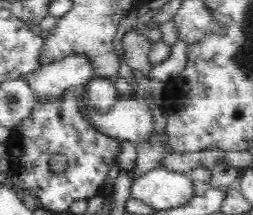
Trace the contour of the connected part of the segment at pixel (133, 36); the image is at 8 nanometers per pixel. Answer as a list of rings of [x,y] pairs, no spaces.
[[[136,29],[127,31],[122,38],[123,60],[132,70],[140,71],[146,78],[151,79],[150,46],[150,39]]]

